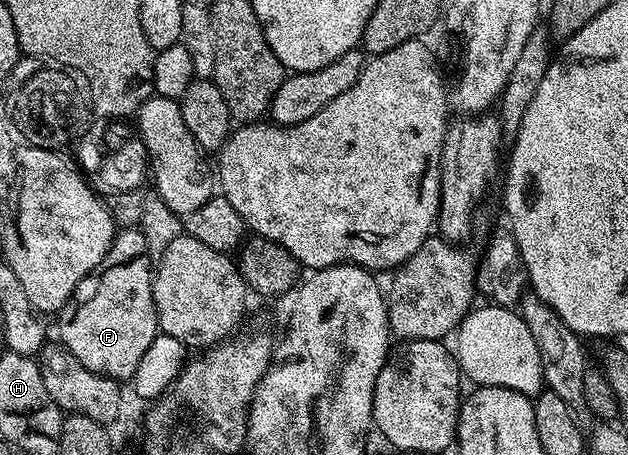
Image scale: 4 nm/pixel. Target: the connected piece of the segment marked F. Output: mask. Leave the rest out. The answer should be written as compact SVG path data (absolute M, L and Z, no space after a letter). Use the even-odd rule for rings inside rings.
M139 229L133 231L116 232L114 241L108 253L79 281L73 295L61 308L57 319L59 342L75 357L75 361L87 365L91 373L105 375L108 379L118 381L132 380L135 369L139 369L139 360L143 353L147 353L151 341L159 334L157 326L157 310L153 300L153 271L151 270L151 256L149 246Z

